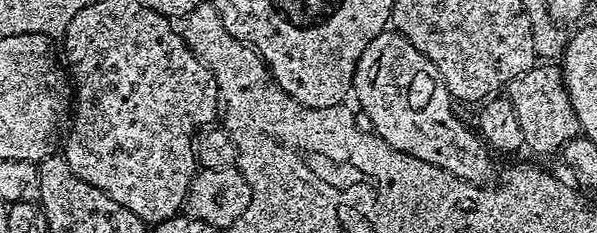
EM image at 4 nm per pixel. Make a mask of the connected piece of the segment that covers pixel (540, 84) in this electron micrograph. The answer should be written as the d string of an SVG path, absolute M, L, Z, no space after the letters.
M539 63L523 75L513 78L506 88L506 96L514 105L518 124L525 134L524 146L537 153L555 154L569 140L580 134L579 118L573 113L567 87L564 85L562 68L555 63Z

